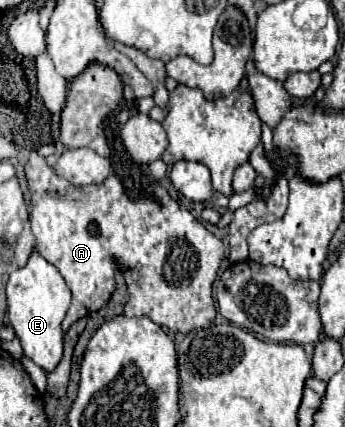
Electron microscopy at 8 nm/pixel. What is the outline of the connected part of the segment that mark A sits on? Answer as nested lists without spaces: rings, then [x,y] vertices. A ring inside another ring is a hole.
[[[39,154],[29,156],[25,164],[25,180],[31,192],[29,220],[31,230],[37,238],[35,248],[41,252],[45,260],[49,260],[61,272],[61,276],[73,292],[73,302],[61,324],[63,332],[79,318],[95,310],[101,310],[109,302],[115,290],[117,268],[123,272],[123,278],[127,282],[127,316],[149,316],[159,326],[181,334],[187,334],[195,328],[205,328],[215,320],[217,312],[211,296],[211,286],[217,278],[219,268],[229,266],[229,260],[225,258],[225,246],[197,218],[193,218],[187,210],[181,210],[181,206],[169,196],[169,192],[161,184],[151,186],[149,194],[141,196],[135,202],[129,200],[129,196],[125,194],[121,180],[117,176],[109,176],[101,184],[85,186],[85,196],[75,196],[77,188],[65,178],[59,178],[55,170],[49,168],[45,158],[41,158]]]

